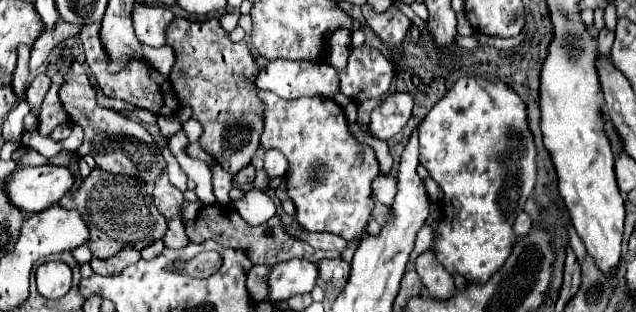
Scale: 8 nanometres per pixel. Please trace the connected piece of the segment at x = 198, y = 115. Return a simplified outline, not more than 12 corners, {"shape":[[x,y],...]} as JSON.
{"shape":[[175,18],[175,92],[231,176],[263,132],[259,68],[217,18]]}

